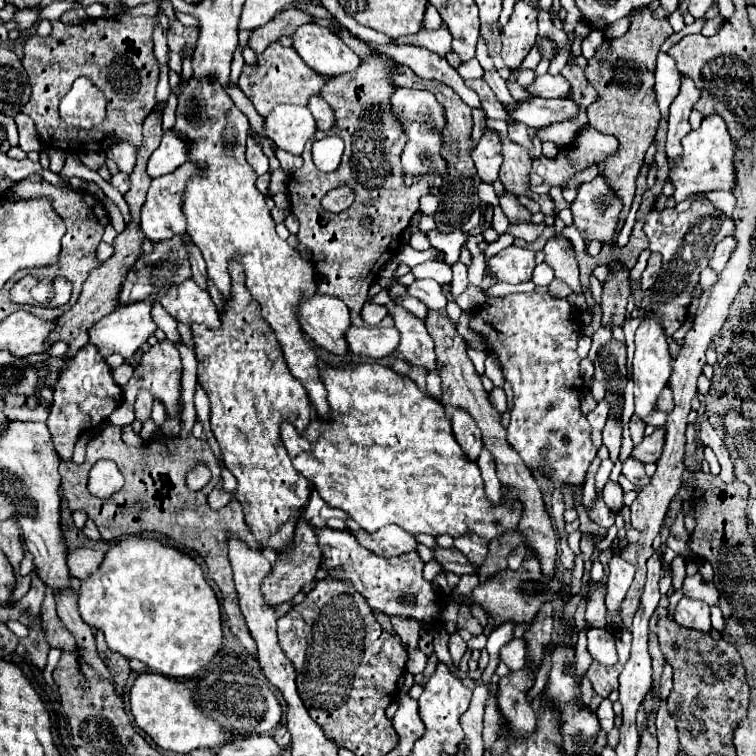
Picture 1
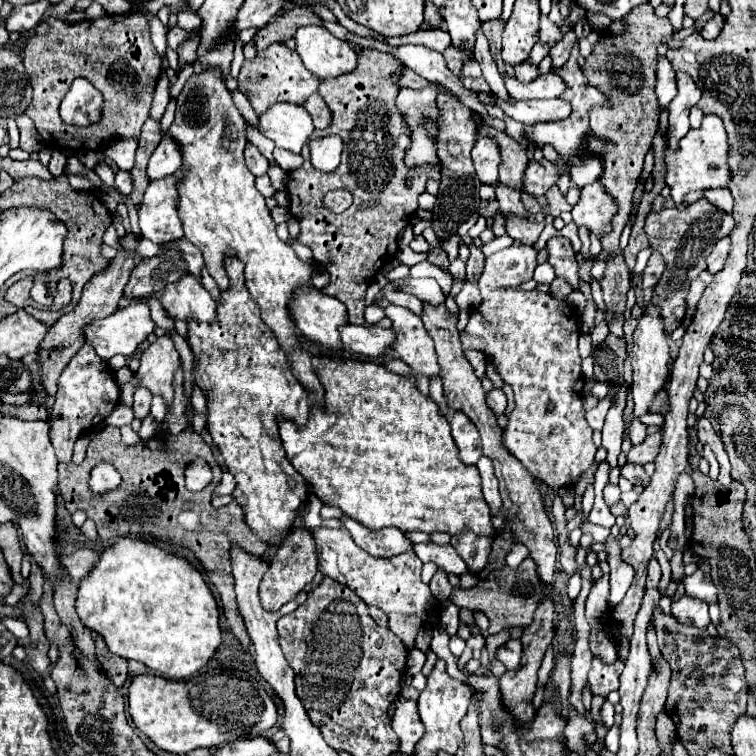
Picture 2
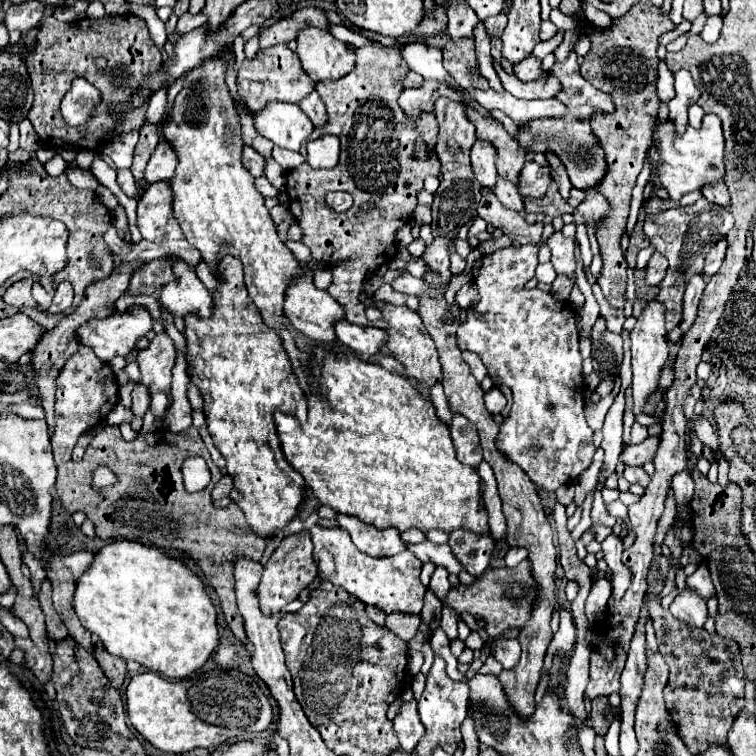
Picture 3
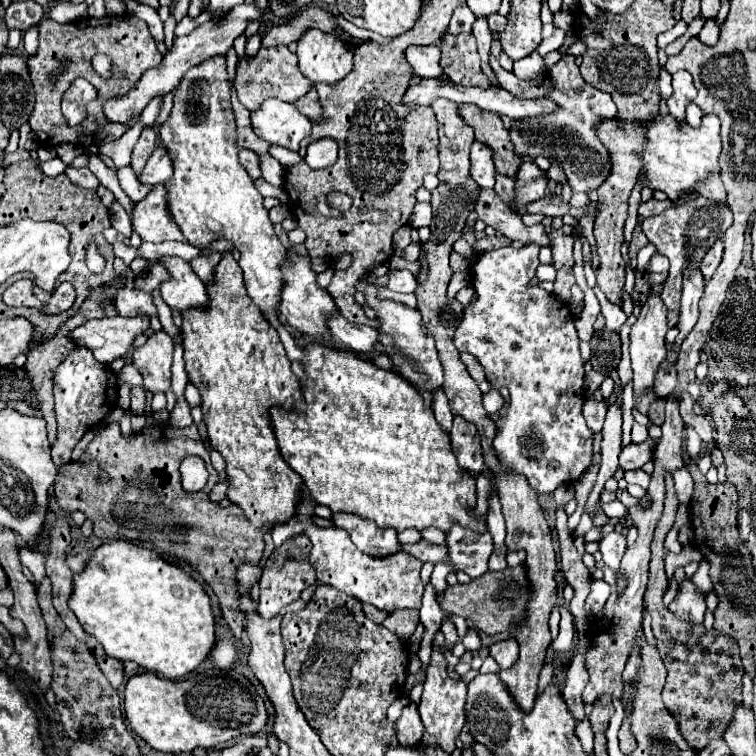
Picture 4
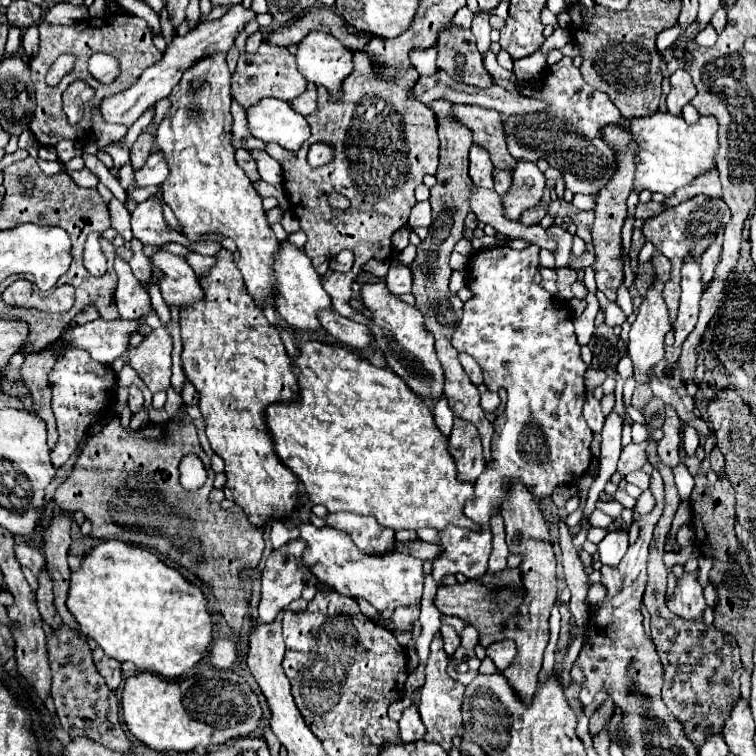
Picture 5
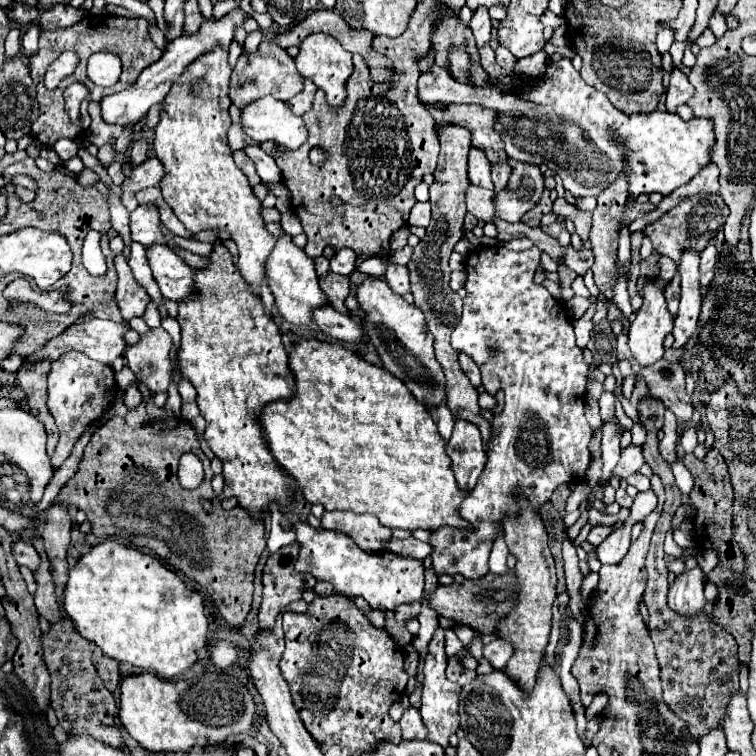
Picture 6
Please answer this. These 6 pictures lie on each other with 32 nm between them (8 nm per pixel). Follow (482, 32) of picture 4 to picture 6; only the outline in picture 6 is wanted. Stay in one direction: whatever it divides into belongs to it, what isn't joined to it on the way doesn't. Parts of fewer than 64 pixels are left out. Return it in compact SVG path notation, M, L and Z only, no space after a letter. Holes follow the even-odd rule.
M480 6L480 8L474 12L474 16L472 16L472 20L470 20L470 30L472 30L478 46L484 46L486 42L490 42L492 24L490 24L488 8L486 8L486 6Z

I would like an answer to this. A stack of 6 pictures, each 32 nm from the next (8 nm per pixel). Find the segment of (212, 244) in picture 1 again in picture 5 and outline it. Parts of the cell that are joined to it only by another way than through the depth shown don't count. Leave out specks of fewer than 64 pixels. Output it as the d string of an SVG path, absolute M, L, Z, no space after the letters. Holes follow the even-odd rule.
M224 52L204 56L184 72L182 80L170 92L170 112L156 130L156 150L164 156L170 170L168 178L160 184L160 188L164 202L174 210L178 222L184 226L184 234L188 236L188 240L200 240L200 234L218 232L236 242L240 252L238 266L244 276L246 288L260 306L266 306L264 298L268 294L274 296L276 280L272 280L272 260L278 250L278 240L264 216L262 198L256 194L252 182L248 180L248 176L244 176L244 170L234 160L236 150L230 144L230 100L230 70Z

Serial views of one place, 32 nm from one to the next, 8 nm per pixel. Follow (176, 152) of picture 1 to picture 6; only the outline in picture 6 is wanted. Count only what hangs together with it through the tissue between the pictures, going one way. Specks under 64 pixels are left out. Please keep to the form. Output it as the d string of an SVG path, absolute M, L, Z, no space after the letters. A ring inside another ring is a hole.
M154 156L148 158L144 164L134 166L130 176L122 182L122 196L120 196L122 204L132 212L138 206L138 200L134 198L134 194L148 186L156 186L162 174L164 174L164 168L160 168L160 164Z

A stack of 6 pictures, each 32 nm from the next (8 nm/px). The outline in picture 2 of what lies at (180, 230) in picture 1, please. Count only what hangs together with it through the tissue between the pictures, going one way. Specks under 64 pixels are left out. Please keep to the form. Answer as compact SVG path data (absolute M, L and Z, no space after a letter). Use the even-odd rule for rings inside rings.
M180 172L168 180L154 180L146 188L144 200L138 206L140 232L156 244L180 240L184 236L180 218L176 218L176 180Z

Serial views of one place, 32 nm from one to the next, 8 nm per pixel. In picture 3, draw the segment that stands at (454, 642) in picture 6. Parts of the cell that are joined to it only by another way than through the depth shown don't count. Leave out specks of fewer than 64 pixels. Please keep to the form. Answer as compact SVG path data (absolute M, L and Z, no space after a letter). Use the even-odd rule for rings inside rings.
M448 608L442 610L442 622L440 622L440 628L446 632L448 640L456 640L458 638L458 632L456 632L456 614L450 612Z

